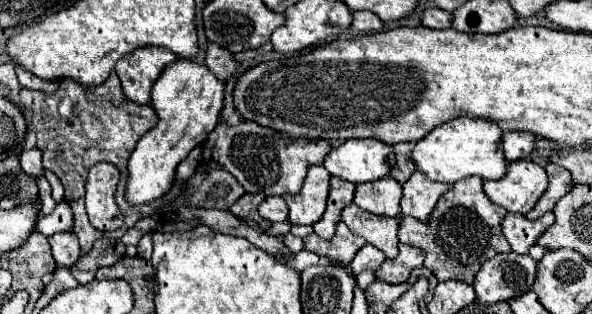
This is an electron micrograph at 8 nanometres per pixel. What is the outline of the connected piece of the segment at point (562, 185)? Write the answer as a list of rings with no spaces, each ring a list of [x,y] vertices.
[[[548,163],[546,165],[546,173],[548,173],[548,189],[538,199],[538,203],[534,205],[534,209],[526,215],[528,219],[538,219],[546,211],[552,211],[554,205],[558,203],[558,199],[562,199],[572,189],[570,173],[566,169],[562,169],[562,167],[554,165],[554,163]]]

